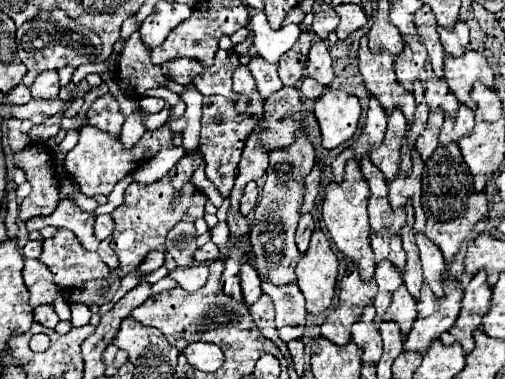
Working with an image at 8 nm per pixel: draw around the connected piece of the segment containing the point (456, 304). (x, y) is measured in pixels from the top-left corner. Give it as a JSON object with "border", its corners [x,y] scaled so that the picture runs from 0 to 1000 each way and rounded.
{"border":[[[879,739],[879,786],[863,792],[859,770],[840,749],[836,781],[828,792],[828,844],[812,871],[800,923],[804,929],[832,929],[840,934],[859,897],[871,892],[875,876],[891,871],[907,839],[915,792],[915,760],[903,739]]]}

